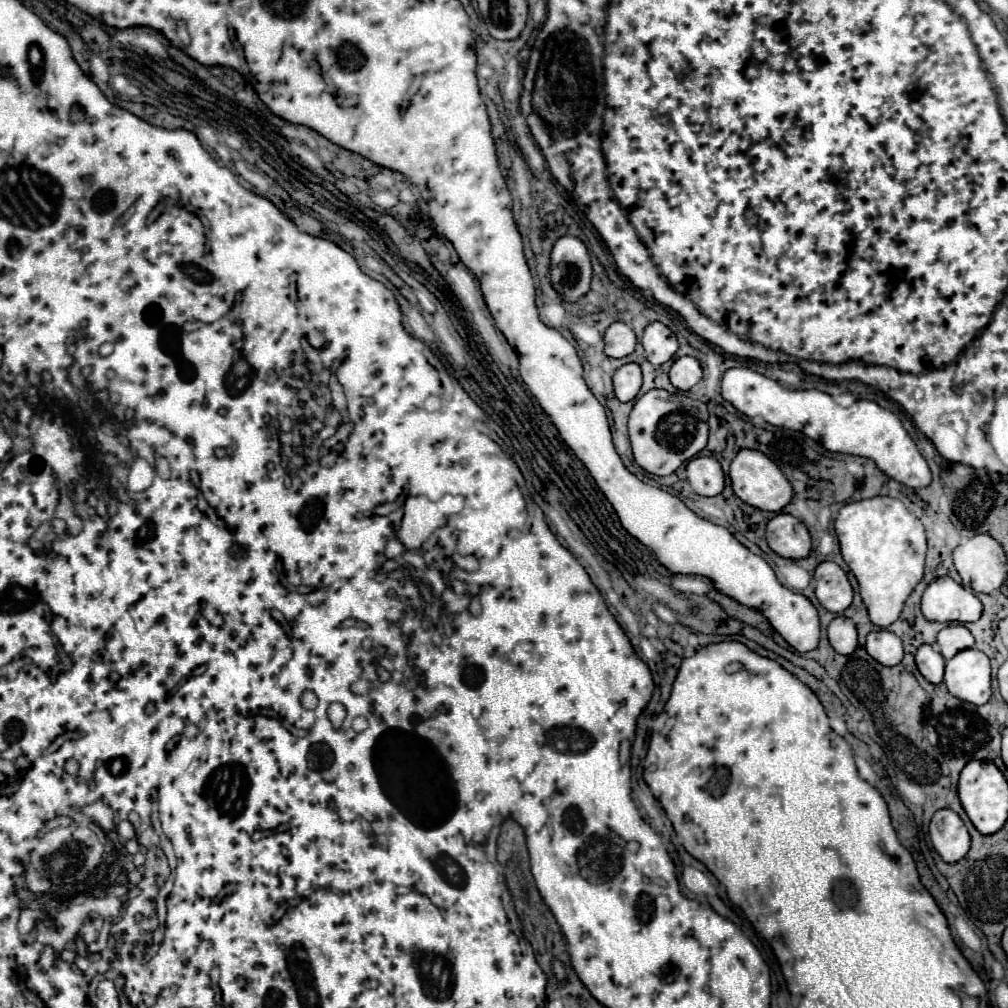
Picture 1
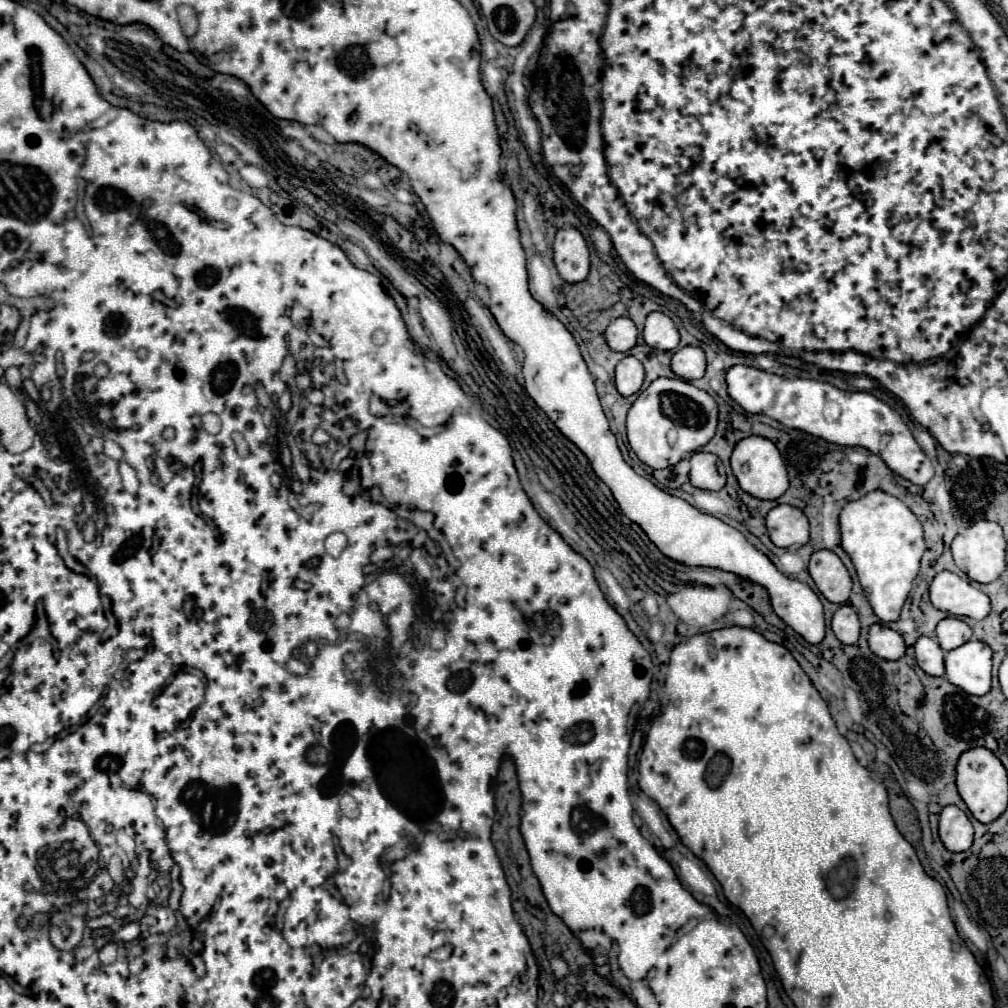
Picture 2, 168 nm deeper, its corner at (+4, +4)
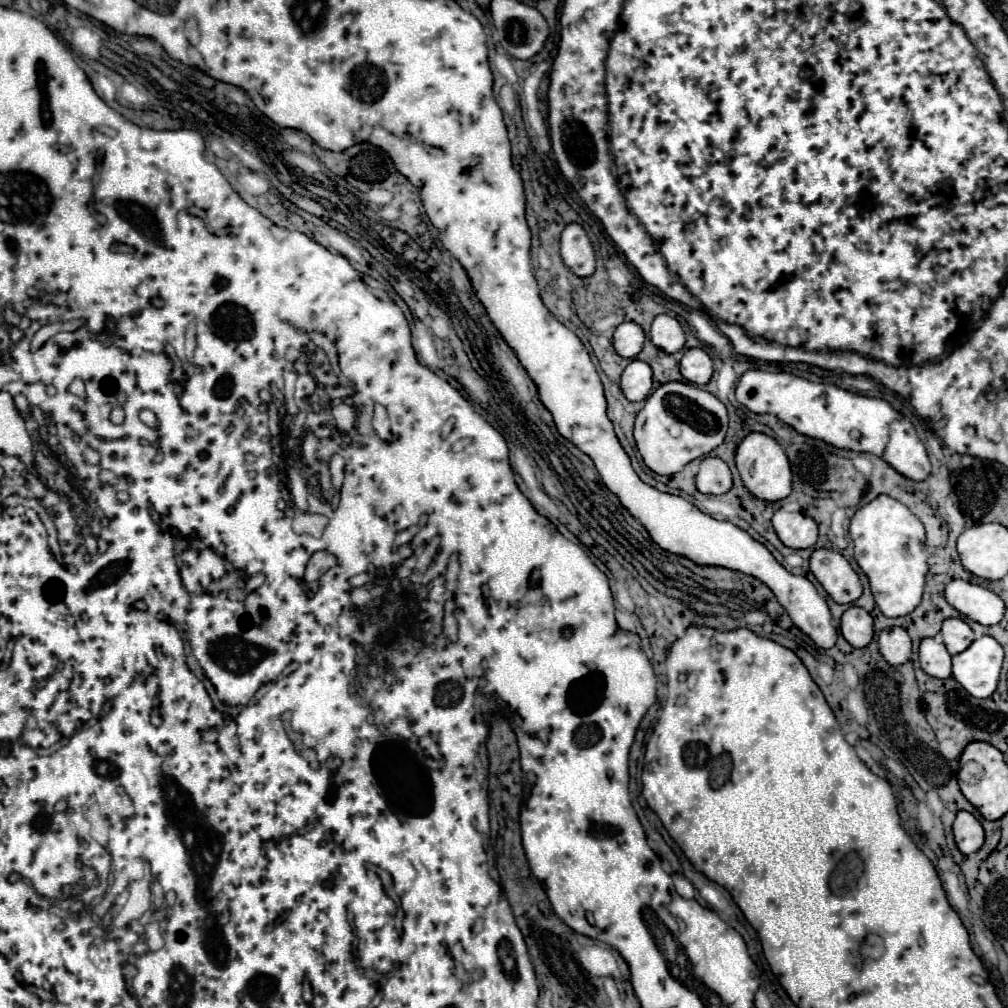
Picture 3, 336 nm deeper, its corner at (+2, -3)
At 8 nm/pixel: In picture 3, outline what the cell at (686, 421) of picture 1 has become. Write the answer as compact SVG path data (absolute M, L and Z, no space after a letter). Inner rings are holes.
M668 382L648 396L636 416L636 446L650 470L662 476L680 472L688 462L706 456L724 442L728 430L726 406L710 392L688 382Z

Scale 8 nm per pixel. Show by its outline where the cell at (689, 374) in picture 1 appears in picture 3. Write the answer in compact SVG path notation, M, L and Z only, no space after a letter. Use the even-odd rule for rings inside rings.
M690 348L680 360L680 374L692 384L706 384L712 378L712 360L706 350Z

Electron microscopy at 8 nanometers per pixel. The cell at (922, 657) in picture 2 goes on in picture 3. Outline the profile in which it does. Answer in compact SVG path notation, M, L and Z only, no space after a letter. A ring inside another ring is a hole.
M924 638L920 642L920 664L926 674L934 678L950 678L952 676L950 658L952 656L946 650L944 642L936 638Z

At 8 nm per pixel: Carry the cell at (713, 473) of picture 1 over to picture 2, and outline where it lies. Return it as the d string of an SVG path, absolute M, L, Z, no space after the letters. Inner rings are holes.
M694 453L690 457L690 483L704 491L720 491L726 483L722 461L712 453Z

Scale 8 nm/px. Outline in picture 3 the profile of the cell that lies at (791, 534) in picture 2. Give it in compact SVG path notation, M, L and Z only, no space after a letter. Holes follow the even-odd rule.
M780 508L772 518L774 530L788 548L810 548L818 540L818 524L804 512Z

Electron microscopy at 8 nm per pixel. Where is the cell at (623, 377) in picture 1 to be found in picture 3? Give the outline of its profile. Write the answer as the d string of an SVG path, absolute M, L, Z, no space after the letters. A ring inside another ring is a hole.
M632 360L622 374L620 386L628 400L644 400L652 390L652 368L642 360Z

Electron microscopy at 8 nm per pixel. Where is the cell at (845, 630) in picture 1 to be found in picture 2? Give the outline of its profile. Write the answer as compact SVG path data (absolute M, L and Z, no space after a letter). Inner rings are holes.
M842 605L832 617L832 631L844 645L854 645L860 637L860 623L850 605Z

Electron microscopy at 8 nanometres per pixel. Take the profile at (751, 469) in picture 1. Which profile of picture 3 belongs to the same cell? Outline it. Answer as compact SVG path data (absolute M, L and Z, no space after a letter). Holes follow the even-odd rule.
M750 432L738 444L736 468L738 468L746 488L760 500L776 502L776 500L786 498L792 492L792 472L790 472L790 462L788 462L786 452L774 438L762 434L762 432Z

